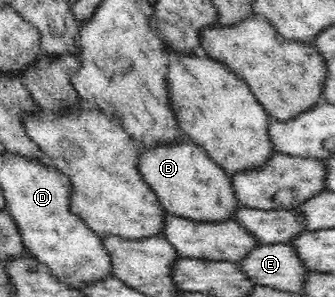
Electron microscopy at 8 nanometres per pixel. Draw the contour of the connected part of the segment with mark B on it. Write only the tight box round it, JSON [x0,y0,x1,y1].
[138,138,241,222]

